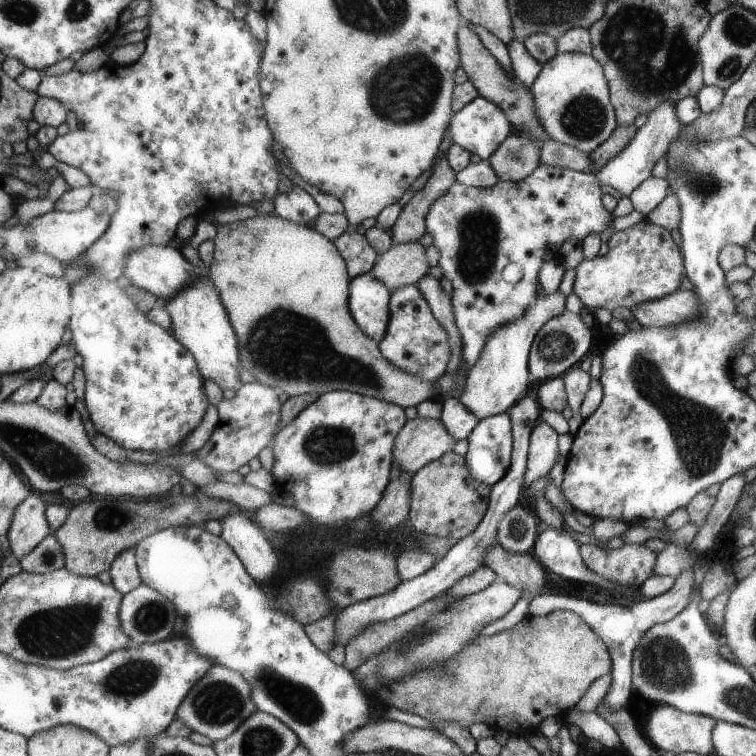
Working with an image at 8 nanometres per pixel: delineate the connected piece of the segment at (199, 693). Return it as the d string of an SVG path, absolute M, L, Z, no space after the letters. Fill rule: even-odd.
M211 665L186 692L186 696L175 709L174 716L182 720L193 732L207 736L213 743L221 741L253 714L256 708L250 694L250 683L238 672L219 665Z

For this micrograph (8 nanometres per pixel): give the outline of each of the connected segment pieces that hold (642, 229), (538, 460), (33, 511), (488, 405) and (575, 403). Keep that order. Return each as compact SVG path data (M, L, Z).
M640 221L615 232L606 243L608 250L604 256L583 259L574 268L572 292L589 309L601 307L611 312L621 306L630 310L637 303L662 297L679 286L677 276L683 270L683 255L667 229Z
M538 421L530 430L526 469L522 478L521 498L526 500L526 486L549 471L557 458L557 435L559 432L550 422Z
M32 492L15 511L8 537L19 560L51 532L44 515L46 505L41 501L40 494Z
M557 289L553 294L539 292L532 304L516 321L500 326L493 331L484 342L482 352L474 365L466 374L465 384L458 401L471 411L475 418L485 417L506 411L526 393L529 388L529 352L535 333L546 324L550 318L563 312L566 299Z
M578 366L572 367L564 375L561 376L564 382L564 391L566 394L566 402L572 411L572 417L567 420L568 432L575 434L577 427L583 419L579 414L579 407L586 392L592 387L589 375L581 371Z

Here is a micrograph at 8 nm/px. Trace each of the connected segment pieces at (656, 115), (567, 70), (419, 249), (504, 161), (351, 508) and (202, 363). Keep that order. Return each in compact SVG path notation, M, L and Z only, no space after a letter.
M662 103L657 109L647 113L646 121L632 134L631 140L594 174L599 186L611 186L622 197L628 197L643 180L651 176L651 168L664 156L671 139L678 134L680 125L672 104Z
M557 52L542 64L529 88L536 117L548 138L587 153L597 149L619 125L602 66L591 54Z
M418 240L391 245L369 269L389 290L414 285L428 272L426 249Z
M517 131L508 134L487 160L499 181L517 182L540 162L540 145Z
M349 391L323 393L306 405L287 426L278 430L274 440L267 444L273 456L270 473L277 488L291 494L293 507L303 512L308 518L308 524L346 527L345 520L368 514L382 497L383 489L389 484L394 438L398 436L403 422L403 410L383 399Z
M193 275L170 297L157 298L156 306L170 314L171 334L194 355L203 380L215 382L221 390L237 390L241 386L237 379L237 366L240 365L237 335L230 325L229 313L208 277Z

